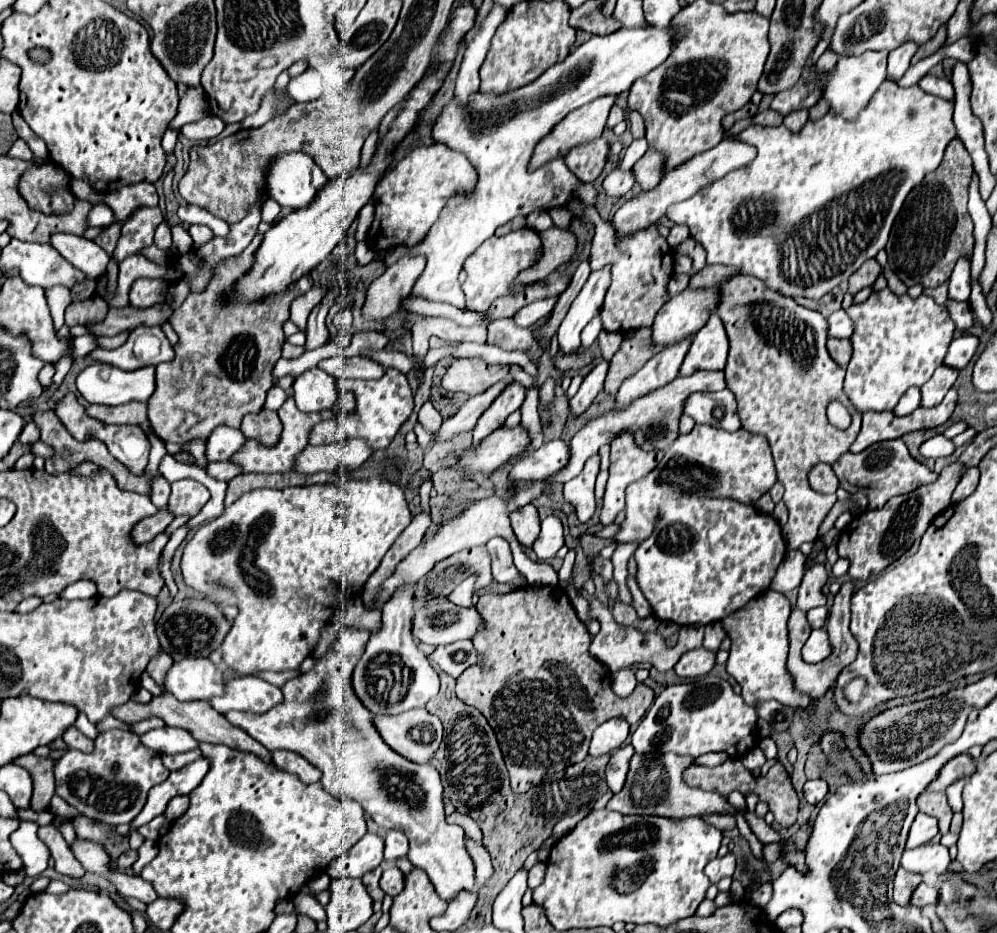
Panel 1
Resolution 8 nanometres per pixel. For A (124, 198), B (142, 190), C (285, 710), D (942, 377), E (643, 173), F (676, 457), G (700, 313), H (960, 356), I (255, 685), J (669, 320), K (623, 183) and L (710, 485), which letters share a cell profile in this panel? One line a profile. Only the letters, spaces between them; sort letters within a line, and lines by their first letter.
A B
C
D
E
F L
G J
H
I
K

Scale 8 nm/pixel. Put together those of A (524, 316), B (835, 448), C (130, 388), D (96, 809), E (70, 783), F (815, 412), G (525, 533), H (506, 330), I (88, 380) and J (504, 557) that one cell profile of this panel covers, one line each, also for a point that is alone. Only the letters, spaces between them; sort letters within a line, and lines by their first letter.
A
B F
C I
D E
G
H
J

